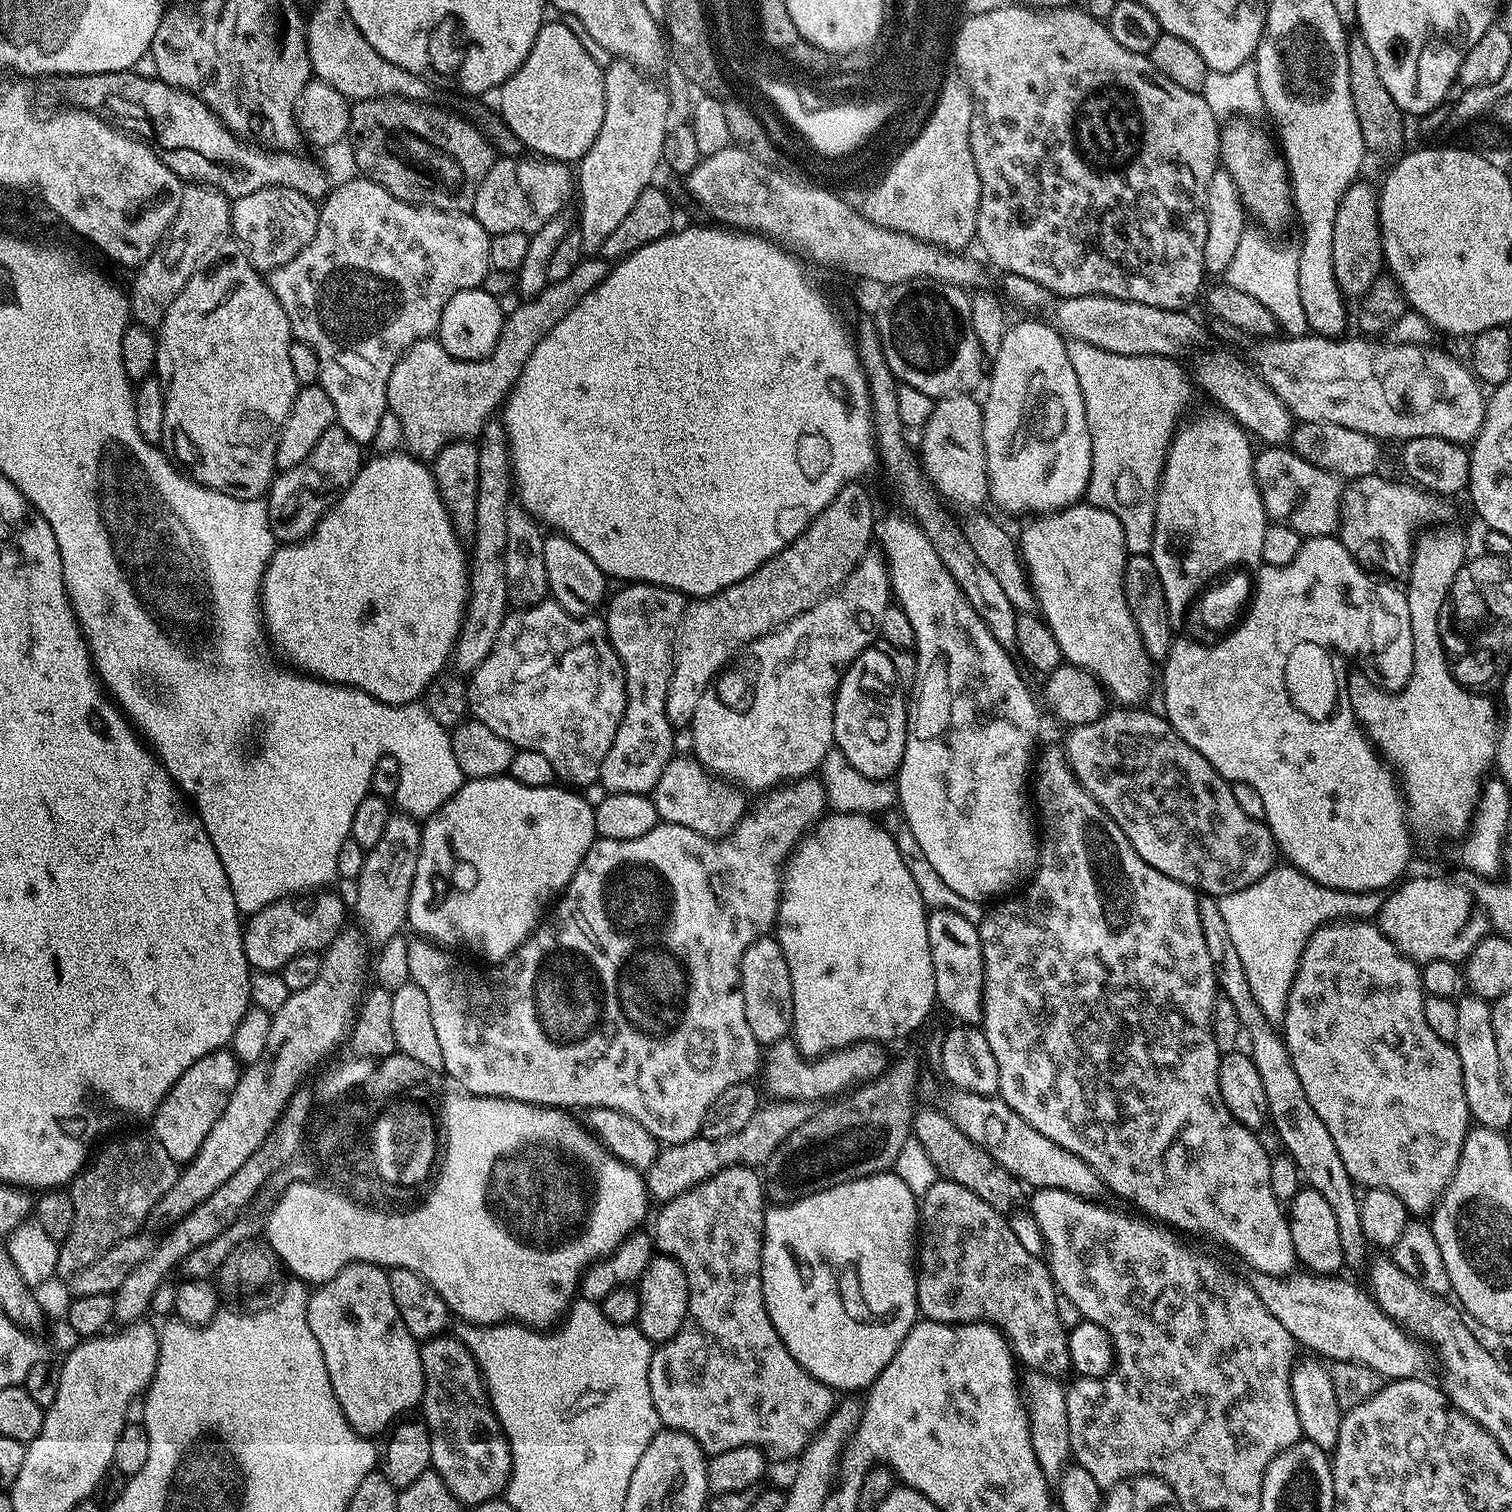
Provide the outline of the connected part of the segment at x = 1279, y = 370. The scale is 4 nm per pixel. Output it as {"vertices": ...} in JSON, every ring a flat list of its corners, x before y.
{"vertices":[[1307,334,1308,336,1296,336,1294,338,1270,338,1261,341,1256,350,1255,371,1261,378,1269,384,1274,390,1274,394,1278,394,1278,398,1282,398,1283,402,1291,409,1293,417,1297,421,1306,424,1337,424,1338,426,1346,426,1350,430,1358,430,1373,438,1381,438,1385,436,1388,440,1397,440,1403,442,1413,440,1414,438,1446,438,1450,442,1463,446,1471,445,1472,441,1480,432,1480,427,1484,421,1484,410,1486,407,1486,392,1482,387,1476,375,1472,373,1471,367,1463,359,1455,360,1448,352,1443,352,1440,348,1432,348,1433,346,1425,344,1409,344,1390,342,1386,348,1372,342,1368,343,1362,339,1363,337,1350,338,1346,336,1340,339,1329,336,1317,336,1315,334]]}

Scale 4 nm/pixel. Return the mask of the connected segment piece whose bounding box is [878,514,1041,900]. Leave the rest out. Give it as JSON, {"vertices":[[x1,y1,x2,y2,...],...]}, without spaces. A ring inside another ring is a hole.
{"vertices":[[903,515,888,516,885,520,883,517,878,524,878,540,884,543,882,555,890,569,892,596,895,603,906,614,906,618,910,618,910,626,914,626,914,638,916,639,914,655,917,674,912,692,916,693,910,696,908,741,904,747,904,757,900,763,899,773,894,780,898,793,898,808,904,811,903,823,913,831,918,846,922,848,922,855,934,866,939,877,942,878,942,882,953,891,954,897,964,900,984,900,987,896,996,896,999,892,1014,887,1024,875,1027,877,1033,871,1038,860,1038,820,1034,815,1033,801,1030,799,1030,773,1034,768,1034,753,1037,751,1036,739,1040,736,1041,705,1038,700,1038,705,1036,705,1036,700,1032,697,1027,682,1020,677,1020,672,1016,669,1017,661,1015,659,1012,661,1008,657,1011,656,1009,649,998,646,994,634,990,634,990,630,982,622,982,618,969,614,972,612,970,602,964,597,958,582,950,574,950,570,942,564,942,558,938,556,938,550,934,550,930,538,911,515]]}

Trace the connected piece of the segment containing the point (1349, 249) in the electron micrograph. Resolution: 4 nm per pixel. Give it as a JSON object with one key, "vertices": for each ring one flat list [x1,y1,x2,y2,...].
{"vertices":[[1363,182,1351,184,1338,206,1338,214,1334,214,1334,278,1338,282,1340,292,1349,301,1359,301,1372,288,1372,283,1378,279,1384,267,1384,251,1380,242,1380,202,1377,189]]}

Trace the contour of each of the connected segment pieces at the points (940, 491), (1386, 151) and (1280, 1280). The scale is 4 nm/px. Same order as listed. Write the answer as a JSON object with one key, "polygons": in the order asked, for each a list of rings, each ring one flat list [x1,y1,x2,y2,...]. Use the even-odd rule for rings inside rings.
{"polygons":[[[957,394,954,396,946,396,935,401,936,404,932,408,932,413,928,416,928,421,924,424,924,437,920,440,920,448,918,447,918,459,920,467,923,468,927,483,931,485,934,492,941,501,949,500,956,508,976,508,972,510,980,510,985,503,989,503,990,497,988,495,988,467,986,466,986,454,984,453,984,414,982,411,982,404,979,399,972,394]],[[1360,35,1349,37,1347,48,1347,66,1350,74,1350,96,1354,103,1354,112,1358,114,1359,129,1365,147,1384,156,1397,157,1404,149,1404,113,1390,97,1390,92,1382,83,1378,66,1368,45]],[[1296,1270,1287,1276,1271,1276,1265,1272,1253,1271,1250,1283,1262,1304,1290,1330,1297,1345,1301,1349,1309,1348,1309,1353,1323,1358,1328,1362,1345,1360,1358,1362,1362,1366,1370,1366,1382,1378,1388,1380,1402,1380,1413,1375,1412,1368,1408,1365,1408,1351,1412,1348,1413,1337,1383,1308,1377,1306,1375,1299,1367,1291,1364,1292,1356,1284,1348,1280,1339,1280,1339,1275,1321,1276,1307,1270]]]}

